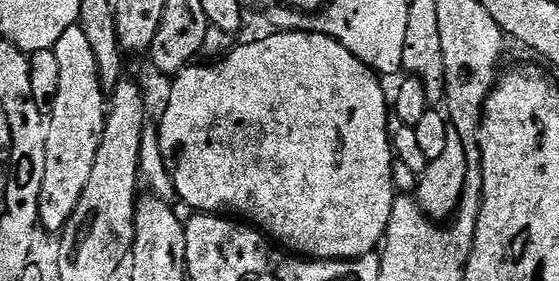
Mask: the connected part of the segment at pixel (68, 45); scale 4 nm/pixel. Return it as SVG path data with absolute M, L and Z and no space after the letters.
M78 24L69 26L69 30L57 38L53 51L57 54L61 69L61 90L57 90L57 98L49 106L45 178L39 199L39 218L44 229L47 227L51 232L62 233L79 205L89 182L89 174L93 174L93 162L107 125L109 96L101 82L93 45L83 28Z

